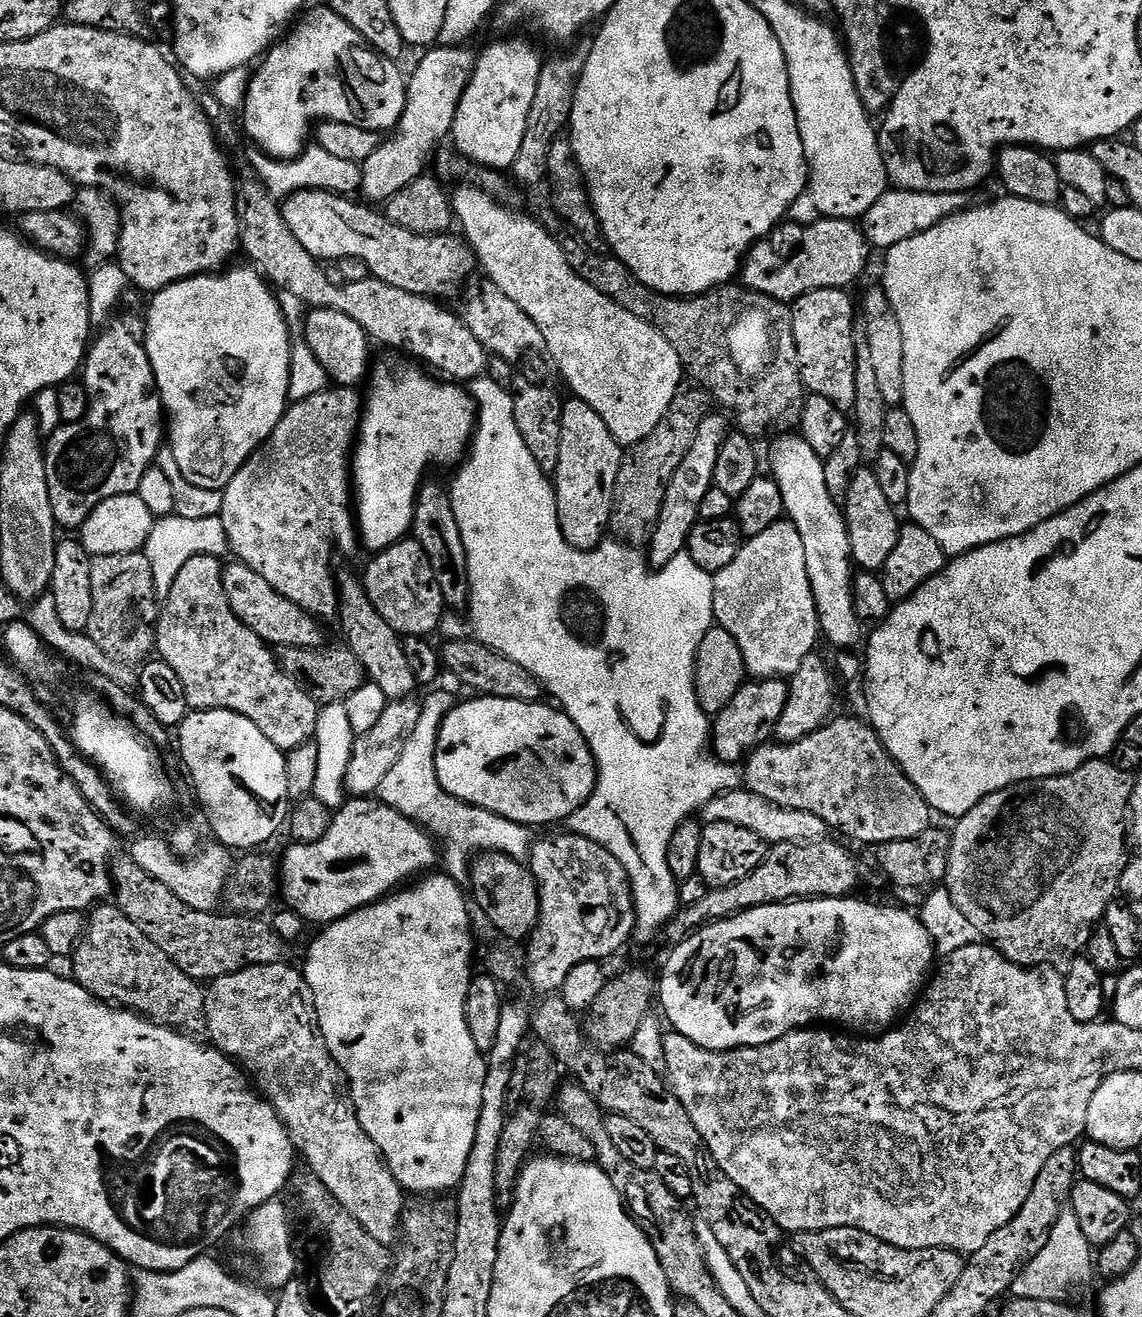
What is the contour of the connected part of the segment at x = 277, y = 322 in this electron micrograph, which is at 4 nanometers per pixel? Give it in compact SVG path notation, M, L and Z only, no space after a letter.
M251 266L236 268L233 272L225 271L223 274L205 274L203 276L192 276L189 280L180 280L161 292L155 293L148 304L146 311L146 327L144 329L143 342L148 351L150 366L154 370L156 385L160 391L160 400L164 404L166 417L166 444L172 448L174 459L178 462L179 469L186 481L195 487L204 490L224 491L224 488L238 474L238 470L254 455L257 448L270 438L274 426L284 417L284 409L290 401L288 387L290 386L290 362L292 342L289 336L286 318L280 309L277 293L273 291L267 280L261 273Z

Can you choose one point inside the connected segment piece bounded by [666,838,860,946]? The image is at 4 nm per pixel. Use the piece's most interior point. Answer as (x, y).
(825, 871)

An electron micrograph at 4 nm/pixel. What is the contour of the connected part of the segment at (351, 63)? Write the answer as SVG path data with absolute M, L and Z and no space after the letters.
M320 6L313 12L305 11L298 23L268 49L259 61L260 69L251 73L248 92L244 95L242 113L244 128L248 136L257 144L261 153L275 159L291 162L301 155L304 143L309 143L317 122L333 120L346 122L350 126L362 126L381 134L395 129L404 113L406 80L395 68L389 57L381 56L338 14L327 6Z

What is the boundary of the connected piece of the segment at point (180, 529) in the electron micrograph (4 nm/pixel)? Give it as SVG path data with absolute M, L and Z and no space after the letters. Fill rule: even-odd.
M175 514L157 519L152 525L150 538L143 546L143 554L150 562L150 570L154 572L154 586L157 597L170 594L170 586L174 586L174 578L178 578L178 570L190 562L195 556L215 556L224 558L229 555L226 530L219 516L203 519L187 519Z

